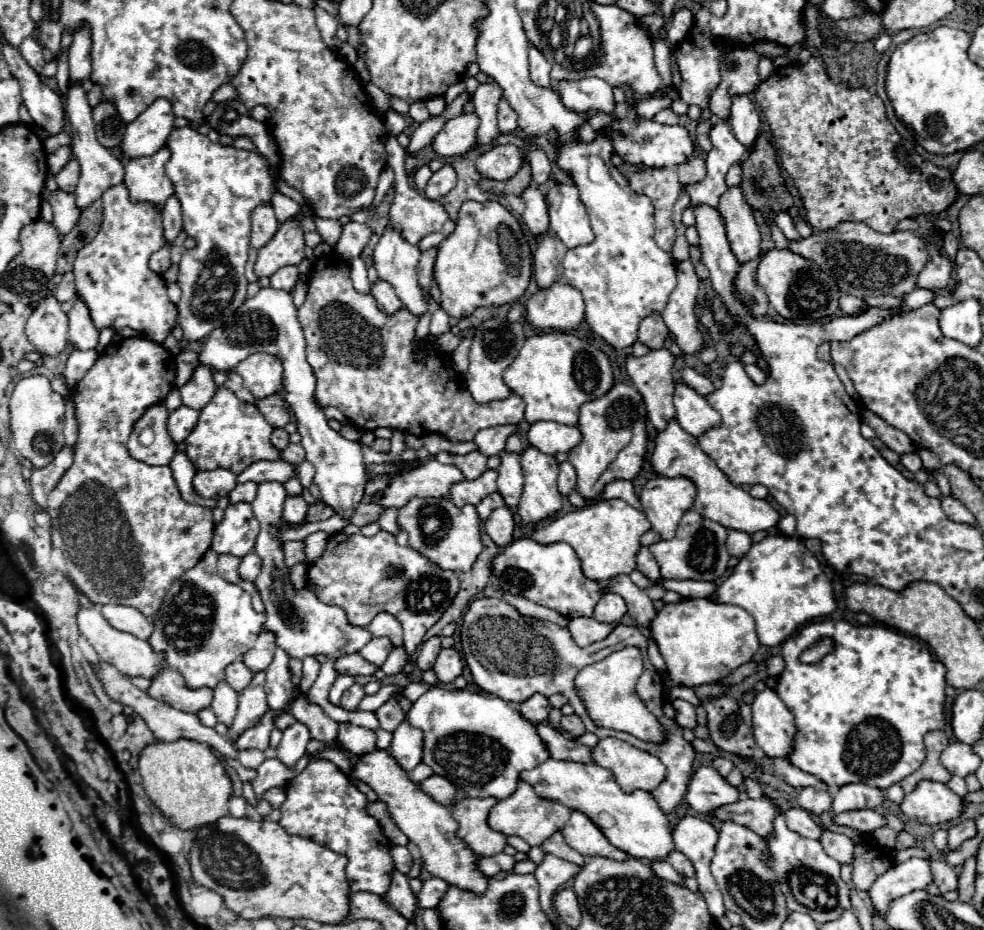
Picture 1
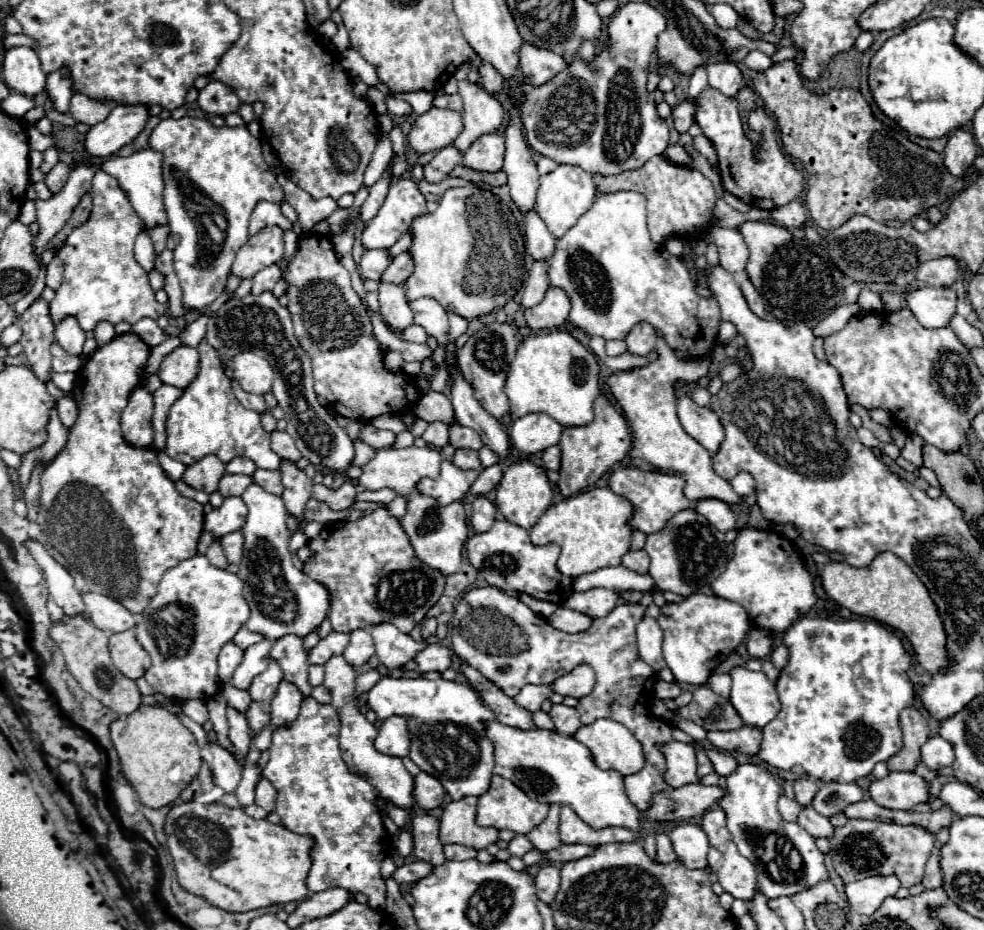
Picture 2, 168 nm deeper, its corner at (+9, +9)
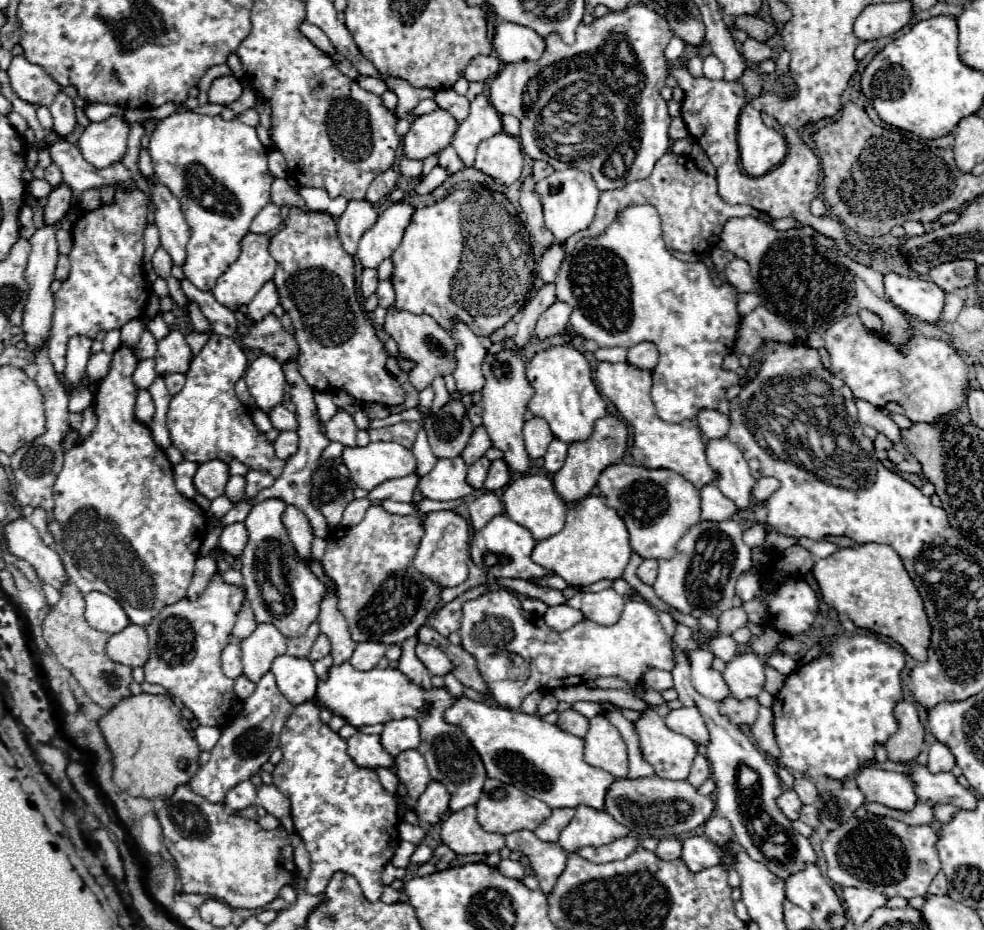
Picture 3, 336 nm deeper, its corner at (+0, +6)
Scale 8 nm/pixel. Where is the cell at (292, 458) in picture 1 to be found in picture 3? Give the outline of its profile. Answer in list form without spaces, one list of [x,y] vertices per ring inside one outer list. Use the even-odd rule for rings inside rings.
[[[280,432],[274,442],[274,450],[280,460],[288,460],[292,454],[296,454],[296,450],[298,450],[296,432]]]

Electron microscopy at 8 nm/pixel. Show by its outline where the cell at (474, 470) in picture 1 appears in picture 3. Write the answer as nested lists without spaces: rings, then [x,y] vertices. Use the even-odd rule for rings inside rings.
[[[482,456],[478,462],[474,462],[474,464],[468,468],[466,482],[468,482],[474,490],[480,490],[482,484],[484,484],[484,480],[486,480],[488,468],[490,468],[490,460],[488,460],[486,456]]]

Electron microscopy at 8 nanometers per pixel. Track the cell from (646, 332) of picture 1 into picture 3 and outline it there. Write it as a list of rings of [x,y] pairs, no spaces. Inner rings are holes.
[[[642,342],[628,348],[626,362],[638,370],[654,370],[656,360],[658,360],[658,352],[656,352],[656,346],[650,342]]]

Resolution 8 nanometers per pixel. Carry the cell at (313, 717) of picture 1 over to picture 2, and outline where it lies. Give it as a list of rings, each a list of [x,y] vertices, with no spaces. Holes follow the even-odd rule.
[[[281,637],[273,649],[271,649],[271,657],[281,665],[285,679],[289,683],[293,683],[303,697],[309,697],[313,687],[307,681],[307,653],[303,651],[303,639],[299,637]]]

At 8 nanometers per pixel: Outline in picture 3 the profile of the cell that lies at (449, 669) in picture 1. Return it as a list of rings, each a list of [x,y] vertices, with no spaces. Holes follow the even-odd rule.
[[[418,644],[416,656],[428,668],[430,674],[444,676],[452,670],[452,662],[448,660],[448,656],[444,656],[444,652],[440,652],[440,648],[432,648],[430,644]]]

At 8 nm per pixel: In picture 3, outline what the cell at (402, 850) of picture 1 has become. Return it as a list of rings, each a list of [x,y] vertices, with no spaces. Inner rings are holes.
[[[400,822],[398,832],[400,832],[400,838],[402,840],[412,842],[414,846],[418,846],[424,840],[424,836],[426,836],[426,830],[424,828],[420,828],[418,824],[408,824],[408,822]]]

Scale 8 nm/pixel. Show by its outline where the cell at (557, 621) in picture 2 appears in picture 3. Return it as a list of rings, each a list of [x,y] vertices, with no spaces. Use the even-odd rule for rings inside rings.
[[[560,604],[560,606],[548,606],[548,610],[544,612],[542,618],[552,630],[562,632],[562,630],[568,630],[574,624],[578,624],[584,616],[582,616],[580,610],[570,608],[568,604]]]

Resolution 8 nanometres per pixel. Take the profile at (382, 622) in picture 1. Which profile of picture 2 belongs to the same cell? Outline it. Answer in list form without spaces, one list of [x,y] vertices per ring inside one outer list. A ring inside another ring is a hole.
[[[379,623],[369,627],[377,657],[387,669],[399,669],[407,665],[419,651],[425,649],[425,641],[413,641],[409,635],[399,633],[399,629],[391,623]]]

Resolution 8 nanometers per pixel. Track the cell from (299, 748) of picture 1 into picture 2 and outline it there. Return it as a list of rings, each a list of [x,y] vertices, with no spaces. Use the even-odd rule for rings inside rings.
[[[281,681],[277,695],[271,701],[271,723],[269,723],[271,729],[281,729],[295,723],[295,719],[299,717],[301,703],[303,703],[303,697],[295,689],[295,685]]]

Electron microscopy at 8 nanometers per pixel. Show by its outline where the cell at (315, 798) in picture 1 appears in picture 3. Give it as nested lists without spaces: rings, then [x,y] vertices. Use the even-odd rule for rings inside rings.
[[[298,704],[280,734],[282,762],[276,764],[274,786],[288,796],[298,836],[310,852],[312,870],[306,880],[306,894],[322,894],[332,872],[342,870],[354,876],[368,902],[382,896],[382,870],[398,848],[398,808],[394,796],[384,790],[372,768],[358,766],[346,752],[346,740],[320,720],[320,708]]]

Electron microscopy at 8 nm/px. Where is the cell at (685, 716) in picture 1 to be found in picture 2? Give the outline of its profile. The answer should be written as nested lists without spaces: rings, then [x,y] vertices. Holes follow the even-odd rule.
[[[657,681],[655,683],[655,697],[657,699],[677,699],[683,693],[679,683],[665,683],[665,681]]]

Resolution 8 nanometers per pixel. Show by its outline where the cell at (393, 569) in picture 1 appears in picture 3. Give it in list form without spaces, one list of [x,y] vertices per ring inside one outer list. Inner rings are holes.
[[[370,506],[364,520],[352,528],[334,528],[328,532],[326,554],[320,560],[324,572],[334,580],[338,588],[338,608],[344,614],[350,636],[354,642],[382,642],[382,644],[398,644],[406,638],[416,636],[418,628],[430,618],[438,600],[440,586],[432,584],[424,574],[416,572],[412,560],[424,536],[424,528],[416,516],[396,516],[386,512],[382,506]]]

